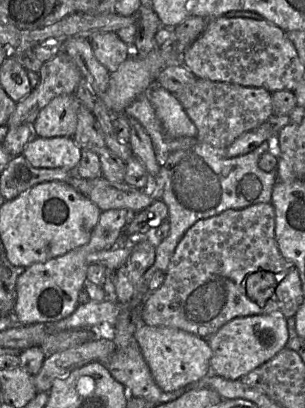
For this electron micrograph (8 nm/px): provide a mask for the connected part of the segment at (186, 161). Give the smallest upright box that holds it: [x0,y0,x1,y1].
[144,139,280,287]

